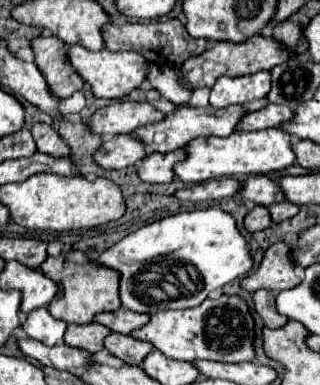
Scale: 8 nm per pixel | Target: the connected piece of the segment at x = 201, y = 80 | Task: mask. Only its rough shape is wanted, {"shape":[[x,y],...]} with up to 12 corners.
{"shape":[[271,37],[213,43],[189,57],[179,79],[191,89],[217,77],[253,75],[291,59]]}

